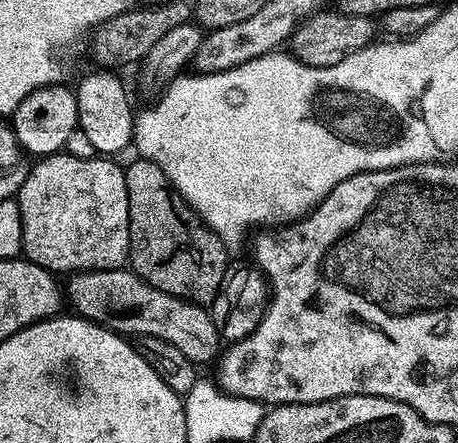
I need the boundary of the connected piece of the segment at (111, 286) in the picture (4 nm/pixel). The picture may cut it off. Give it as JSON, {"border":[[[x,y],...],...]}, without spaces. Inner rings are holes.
{"border":[[[125,267],[99,272],[76,272],[67,280],[70,281],[65,281],[64,290],[68,295],[69,307],[71,304],[74,307],[71,309],[77,315],[109,328],[111,332],[127,338],[164,338],[164,342],[172,342],[172,346],[176,346],[176,350],[180,350],[180,354],[188,357],[195,366],[203,366],[219,355],[219,325],[201,304],[164,294],[164,290],[156,290],[156,286],[144,282]]]}

